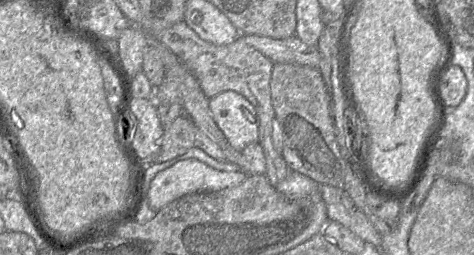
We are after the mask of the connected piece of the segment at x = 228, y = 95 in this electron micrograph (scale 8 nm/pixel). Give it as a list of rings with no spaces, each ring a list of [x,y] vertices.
[[[233,90],[209,98],[209,109],[230,145],[238,150],[259,141],[259,118],[253,104]]]

